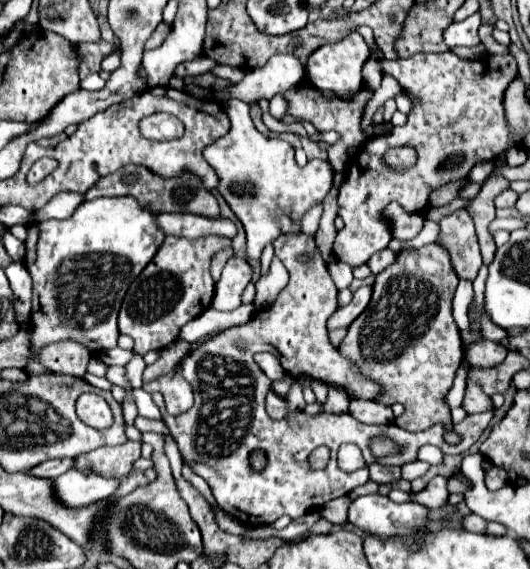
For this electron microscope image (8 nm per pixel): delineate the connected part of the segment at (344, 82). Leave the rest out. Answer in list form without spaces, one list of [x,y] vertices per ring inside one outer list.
[[[351,32],[341,42],[325,44],[311,54],[309,64],[307,64],[309,82],[321,90],[331,90],[339,96],[347,96],[349,92],[357,92],[363,86],[361,70],[363,70],[363,64],[367,62],[367,56],[369,56],[369,48],[365,44],[365,40],[361,38],[359,32]]]

